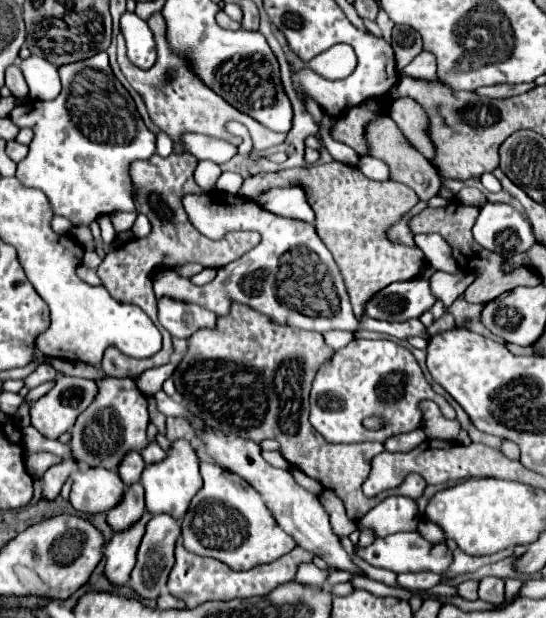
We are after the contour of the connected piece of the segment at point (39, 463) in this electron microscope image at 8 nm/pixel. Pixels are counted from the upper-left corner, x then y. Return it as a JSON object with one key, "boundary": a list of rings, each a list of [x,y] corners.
{"boundary":[[[24,452],[24,464],[26,464],[26,470],[28,472],[34,472],[38,478],[42,478],[44,476],[44,472],[50,468],[50,466],[54,466],[54,464],[58,464],[62,458],[60,456],[54,456],[54,454],[50,454],[50,452]]]}

